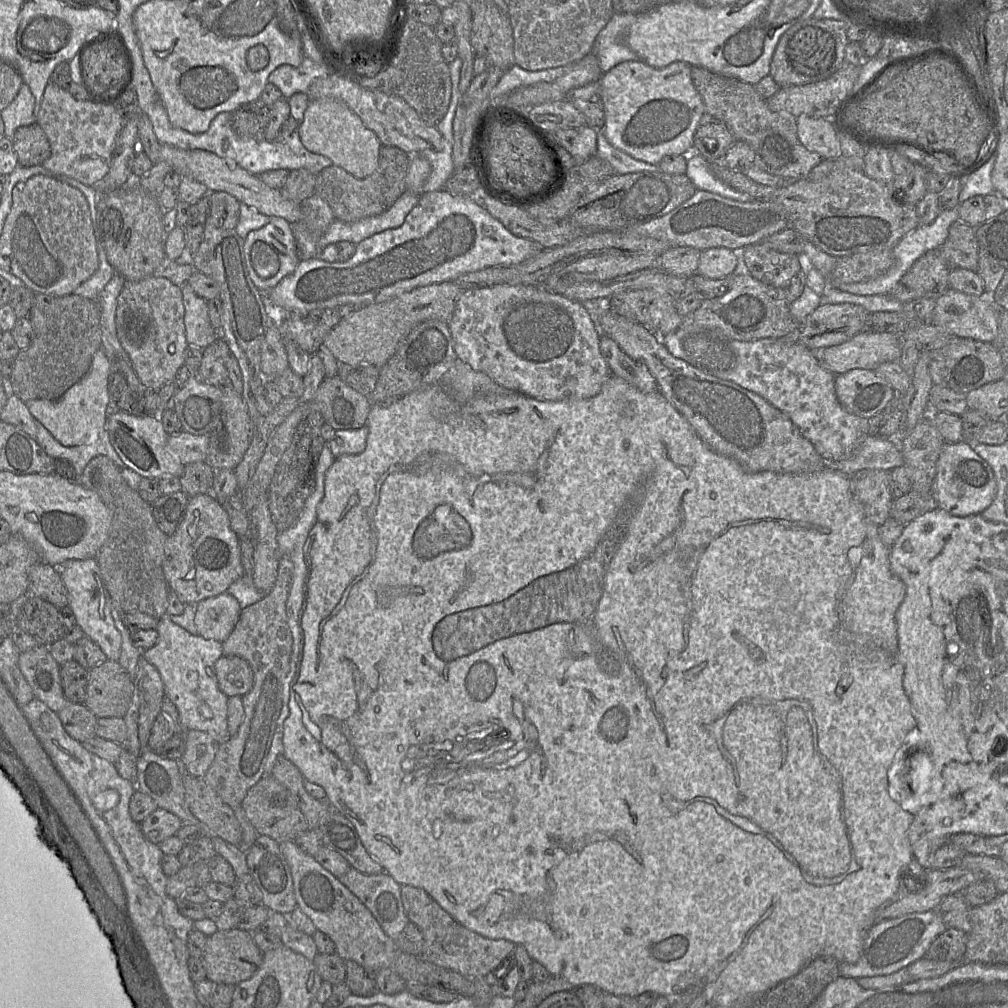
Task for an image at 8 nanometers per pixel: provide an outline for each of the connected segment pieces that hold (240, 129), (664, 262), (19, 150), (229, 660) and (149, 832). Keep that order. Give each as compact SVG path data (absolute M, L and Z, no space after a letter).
M260 99L241 105L231 113L231 128L242 139L264 140L269 107Z
M678 246L670 247L658 259L658 267L669 274L690 277L697 272L700 250Z
M38 123L19 127L12 143L18 164L23 167L42 165L51 155L47 135Z
M222 655L214 664L220 691L227 697L244 696L253 686L253 671L247 661Z
M158 807L139 824L143 835L149 841L160 844L168 837L174 836L183 822L177 815Z

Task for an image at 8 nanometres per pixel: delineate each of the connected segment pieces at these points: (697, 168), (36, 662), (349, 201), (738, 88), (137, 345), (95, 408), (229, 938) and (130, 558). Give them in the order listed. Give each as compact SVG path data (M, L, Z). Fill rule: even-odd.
M694 151L688 155L685 174L691 180L696 190L704 190L740 202L754 199L746 193L731 188L718 179L713 172L713 165L714 163L707 161Z
M39 644L21 652L19 667L34 696L51 710L59 712L69 703L61 684L60 664L53 658L49 646Z
M381 146L378 167L370 176L358 179L344 169L331 165L316 175L314 192L329 204L335 219L354 222L379 215L406 191L410 156L399 148Z
M691 66L691 78L703 100L705 112L723 120L735 136L736 141L746 142L752 148L755 153L753 163L755 167L771 175L784 178L784 180L795 181L808 177L810 171L823 160L818 153L806 149L798 139L797 117L771 110L767 104L767 99L757 93L754 85L716 74L698 66Z
M150 276L125 282L117 298L116 335L146 389L157 391L166 383L173 382L178 369L184 365L184 353L189 346L184 314L182 287L167 278Z
M98 349L88 372L59 399L35 399L26 402L31 415L39 421L63 446L73 447L94 440L104 430L108 416L110 396L108 376L111 362L102 349Z
M233 928L223 931L217 930L207 937L202 960L206 969L206 979L216 984L237 985L255 974L263 961L263 953L253 939L253 932Z
M105 456L91 459L78 482L98 494L113 514L107 540L96 556L104 588L112 602L117 602L125 613L141 612L156 619L166 616L169 587L162 562L168 536L157 526L151 504L126 483L121 469Z

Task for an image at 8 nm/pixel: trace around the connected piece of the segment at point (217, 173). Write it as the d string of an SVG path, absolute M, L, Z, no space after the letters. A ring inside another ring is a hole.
M161 144L159 161L167 162L181 176L188 176L204 184L210 192L224 191L234 196L240 203L255 207L269 217L281 217L290 224L302 217L300 203L285 198L280 190L267 186L259 176L239 167L231 160L225 160L216 154L201 149L180 149L169 144Z

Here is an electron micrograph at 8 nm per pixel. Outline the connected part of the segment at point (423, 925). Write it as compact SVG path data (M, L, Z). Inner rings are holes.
M401 885L401 897L404 910L409 920L414 923L423 934L424 945L420 957L422 960L457 972L467 978L484 978L495 969L505 958L513 954L516 944L505 939L485 938L455 921L426 891L411 885Z

